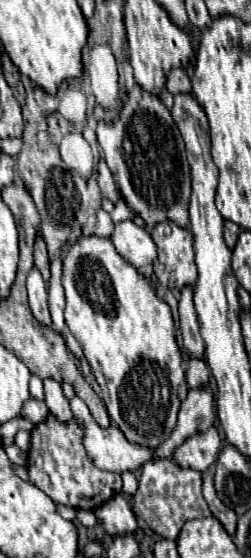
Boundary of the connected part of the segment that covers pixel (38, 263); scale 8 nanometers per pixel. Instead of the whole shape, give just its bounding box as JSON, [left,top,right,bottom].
[34,238,50,282]

